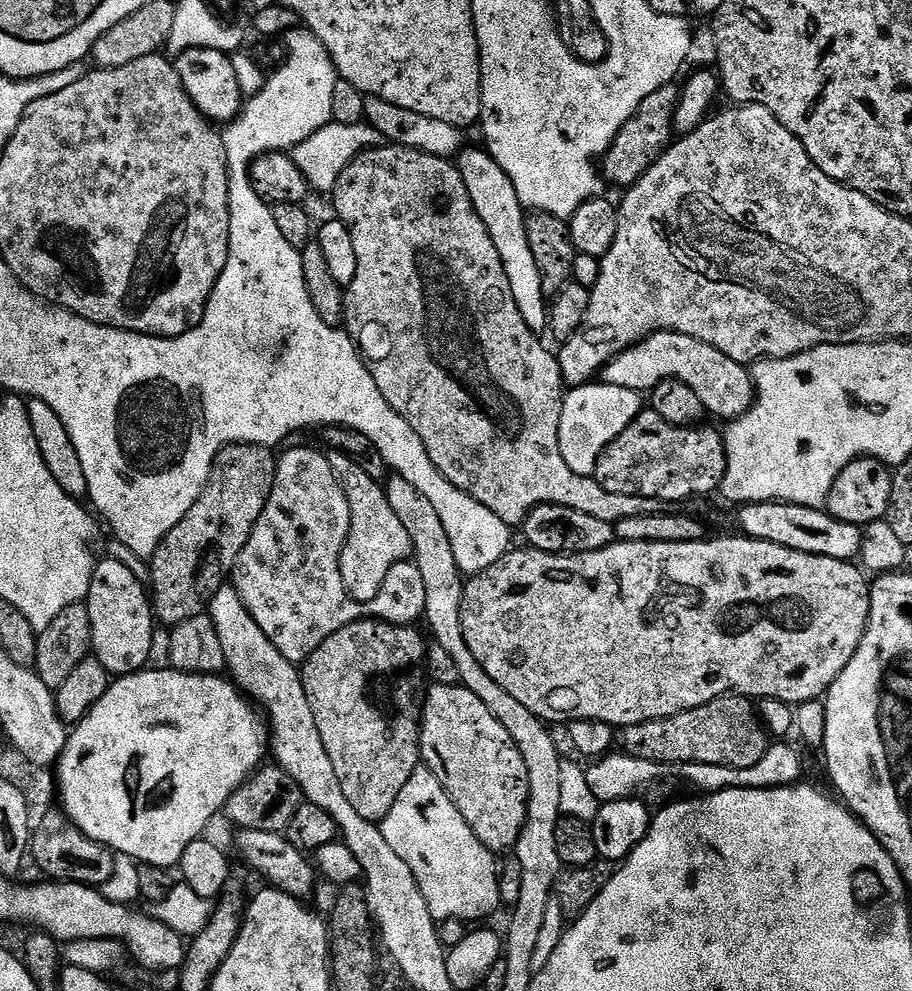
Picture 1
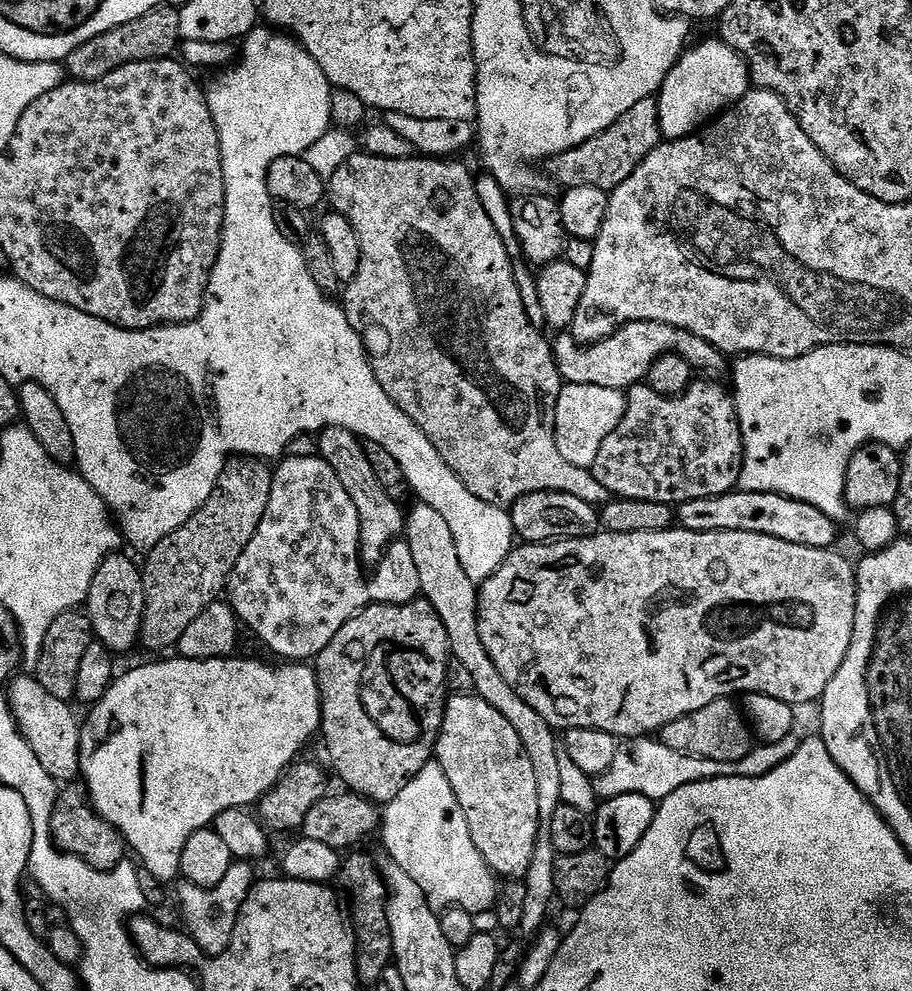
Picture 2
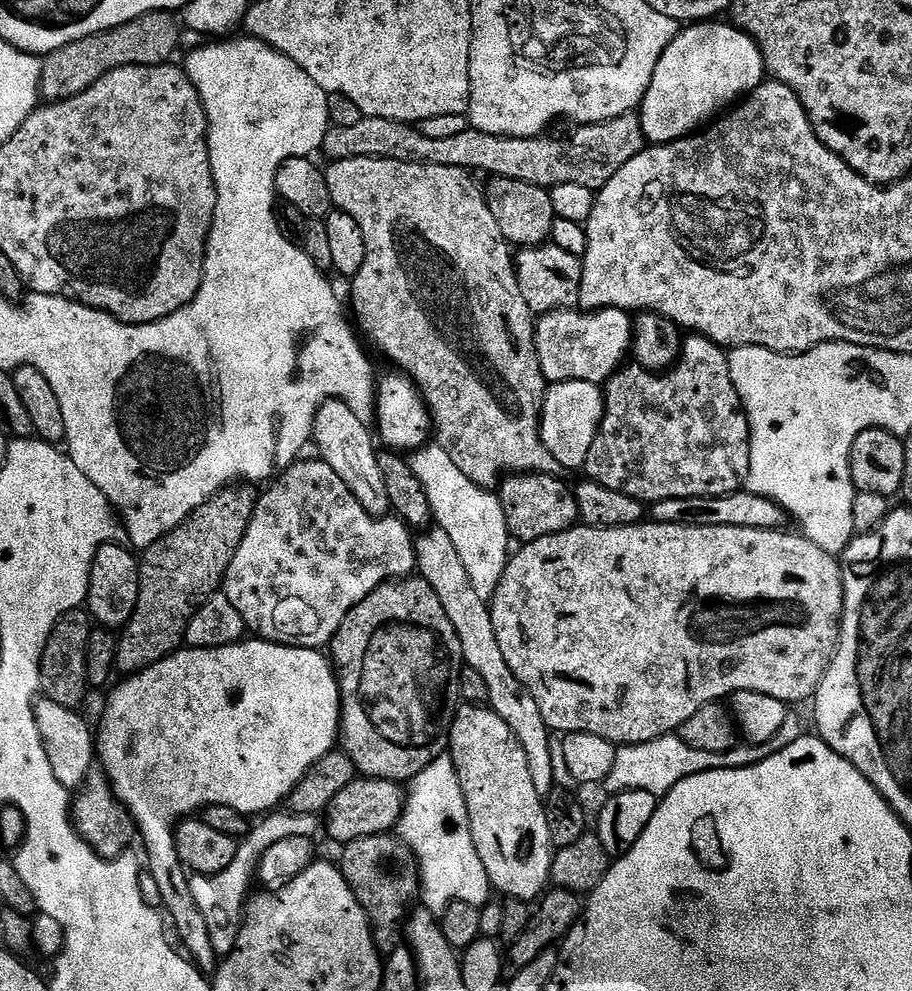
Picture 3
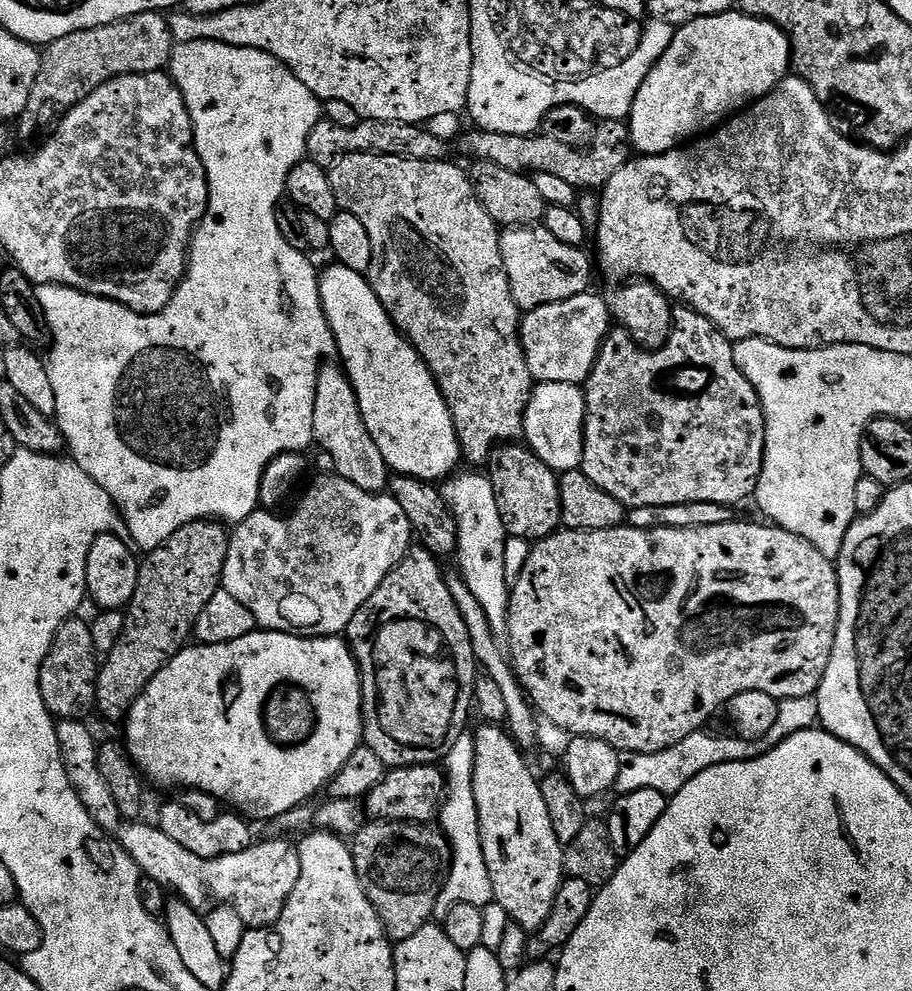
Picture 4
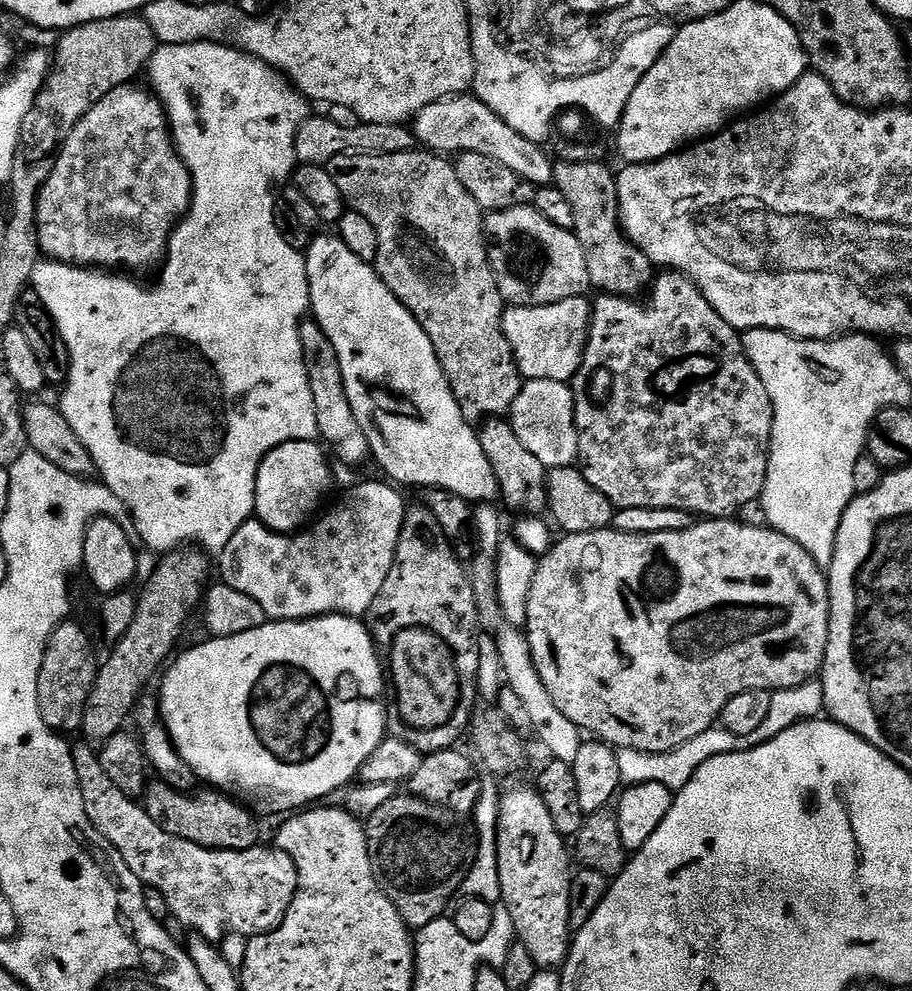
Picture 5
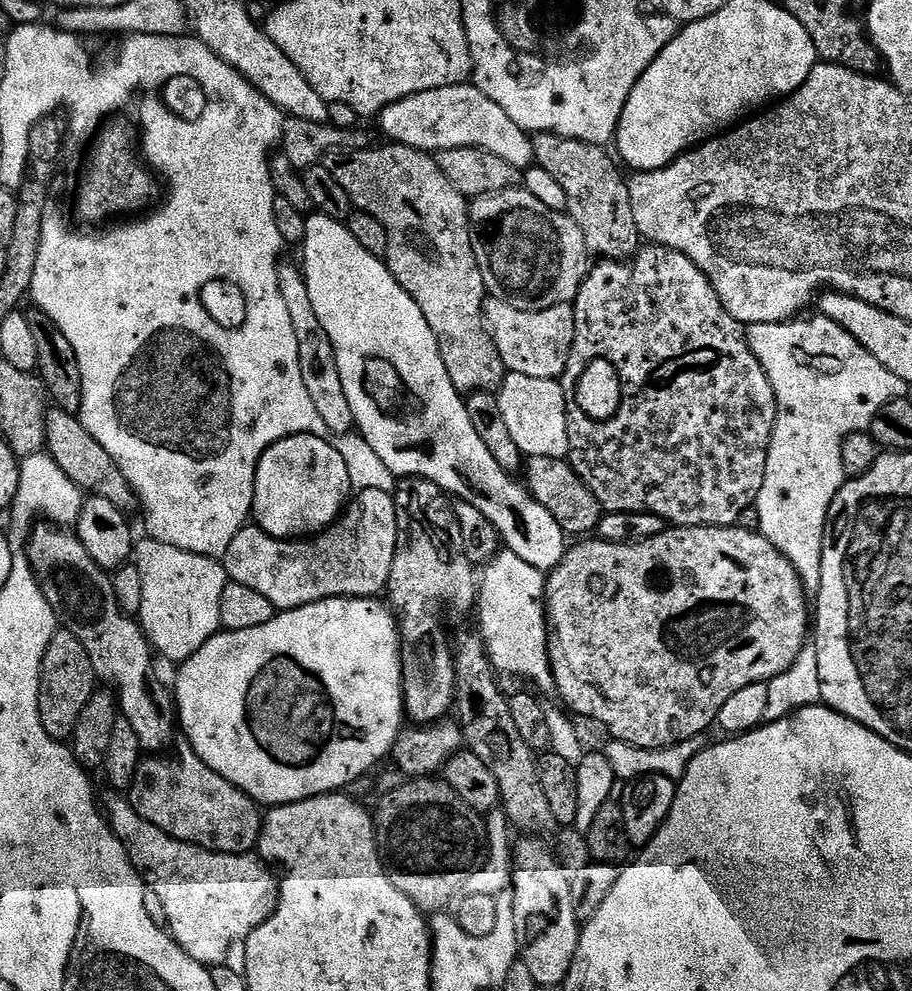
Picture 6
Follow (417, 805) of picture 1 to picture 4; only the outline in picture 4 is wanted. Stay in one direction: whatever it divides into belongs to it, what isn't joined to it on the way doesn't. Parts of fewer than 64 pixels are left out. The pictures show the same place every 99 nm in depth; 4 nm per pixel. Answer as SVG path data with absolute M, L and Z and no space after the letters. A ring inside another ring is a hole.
M461 738L454 742L448 755L442 761L446 773L446 791L438 813L439 831L448 839L448 847L452 849L452 863L446 872L444 887L436 899L435 919L443 922L446 914L454 906L462 902L470 902L470 906L484 909L493 903L490 870L486 870L486 858L482 854L482 838L478 826L478 806L474 802L474 758L476 757L476 742L472 738Z

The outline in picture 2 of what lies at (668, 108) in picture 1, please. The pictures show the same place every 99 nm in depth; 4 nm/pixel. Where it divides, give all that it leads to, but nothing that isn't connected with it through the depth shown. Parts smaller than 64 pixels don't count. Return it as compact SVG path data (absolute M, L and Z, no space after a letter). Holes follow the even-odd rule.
M649 98L630 106L618 122L614 122L606 130L602 130L594 138L582 142L577 148L571 148L569 152L561 156L554 156L547 161L548 172L564 184L565 189L580 186L597 187L611 194L638 166L647 158L651 152L662 142L660 135L660 105L655 99Z

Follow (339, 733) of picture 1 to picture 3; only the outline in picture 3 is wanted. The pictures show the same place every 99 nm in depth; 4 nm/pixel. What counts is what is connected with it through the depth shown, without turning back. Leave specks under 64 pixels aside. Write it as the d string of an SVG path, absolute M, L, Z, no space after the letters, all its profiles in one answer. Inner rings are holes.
M413 574L403 580L383 584L378 590L374 590L365 600L358 602L350 614L342 622L338 634L332 639L330 645L330 659L336 670L336 681L340 684L340 738L342 751L354 762L357 773L361 777L374 780L394 780L397 782L411 782L415 776L422 774L434 758L445 755L448 748L448 735L452 733L452 721L458 711L460 699L460 674L465 667L462 654L462 642L458 642L458 630L446 618L446 609L434 594L434 586L430 582L421 580L419 575Z

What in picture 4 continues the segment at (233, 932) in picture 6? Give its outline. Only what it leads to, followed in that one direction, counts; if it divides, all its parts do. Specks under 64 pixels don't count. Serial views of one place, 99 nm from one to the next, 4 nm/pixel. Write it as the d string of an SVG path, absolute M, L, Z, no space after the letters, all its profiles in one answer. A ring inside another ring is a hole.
M62 720L56 725L56 734L58 736L58 746L60 747L60 757L64 763L66 774L70 778L70 782L74 786L74 790L78 794L78 798L82 802L82 806L86 810L86 814L90 814L92 821L98 827L105 830L112 830L121 824L121 828L114 832L115 839L126 854L130 854L130 858L140 868L141 873L147 879L158 882L161 888L171 890L173 888L175 895L179 899L187 902L191 908L203 909L204 892L210 899L216 900L217 905L231 906L234 910L238 910L238 918L242 918L245 929L254 928L271 929L278 922L278 918L282 914L282 910L286 906L286 902L290 898L290 894L294 894L294 886L298 886L298 878L302 874L302 862L300 861L300 849L295 843L291 844L288 840L264 840L253 843L252 847L242 850L238 854L226 854L222 858L210 858L203 860L198 858L198 854L190 854L190 850L183 849L178 846L178 842L174 842L174 838L170 838L155 823L144 824L145 822L124 822L114 794L110 790L108 781L100 772L100 759L96 753L98 740L92 737L92 732L87 728L84 720Z

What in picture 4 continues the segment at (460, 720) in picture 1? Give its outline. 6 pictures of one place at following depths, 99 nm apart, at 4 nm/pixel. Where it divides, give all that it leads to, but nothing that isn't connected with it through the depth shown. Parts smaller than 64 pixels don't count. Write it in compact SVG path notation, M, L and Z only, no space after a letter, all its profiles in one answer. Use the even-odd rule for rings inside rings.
M485 723L474 733L476 757L474 758L474 802L478 806L478 826L482 838L482 854L486 858L486 870L490 870L490 882L495 903L506 910L509 921L521 924L529 933L534 934L550 918L554 898L560 885L566 879L564 871L565 845L554 834L554 825L542 799L540 780L528 769L524 761L525 753L519 744L503 727Z

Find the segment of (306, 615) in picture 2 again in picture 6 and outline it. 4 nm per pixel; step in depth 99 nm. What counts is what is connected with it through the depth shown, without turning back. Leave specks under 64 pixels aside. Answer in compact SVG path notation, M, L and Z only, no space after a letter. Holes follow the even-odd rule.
M362 489L357 491L355 495L349 499L345 509L340 513L340 517L335 520L329 528L325 528L323 532L311 537L301 538L299 540L279 540L270 534L266 534L262 529L255 526L246 526L238 534L234 534L234 542L230 542L230 546L226 550L226 554L222 558L222 563L227 572L227 579L234 584L242 586L250 586L250 590L254 590L258 594L262 594L262 598L267 598L277 610L291 610L301 608L307 604L313 604L319 600L329 600L330 598L342 598L343 596L351 596L353 598L376 598L387 589L388 579L390 578L390 570L394 566L394 554L396 553L396 543L398 542L398 514L396 513L396 497L393 493L387 493L381 490Z

